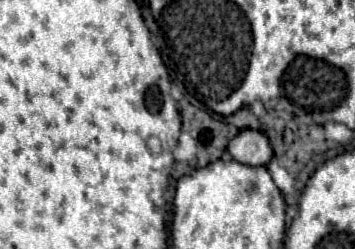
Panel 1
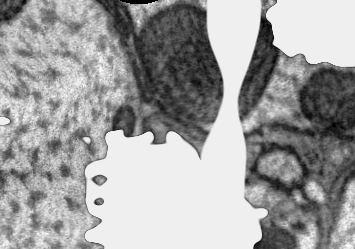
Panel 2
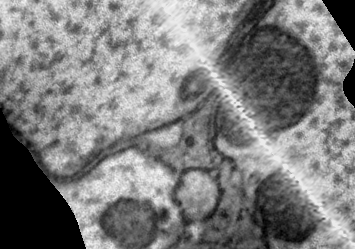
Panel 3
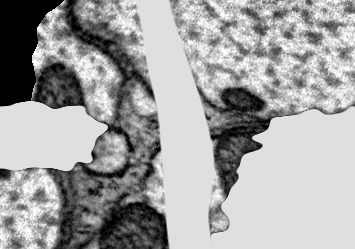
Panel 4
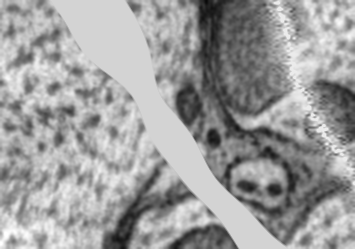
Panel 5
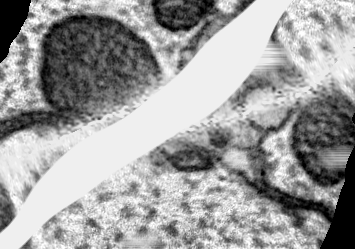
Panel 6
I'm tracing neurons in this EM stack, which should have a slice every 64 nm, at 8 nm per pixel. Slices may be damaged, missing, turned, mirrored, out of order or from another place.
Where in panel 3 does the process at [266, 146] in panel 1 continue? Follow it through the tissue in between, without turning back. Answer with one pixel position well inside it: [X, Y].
[197, 196]

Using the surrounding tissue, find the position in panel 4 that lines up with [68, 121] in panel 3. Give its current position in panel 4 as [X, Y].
[130, 9]

